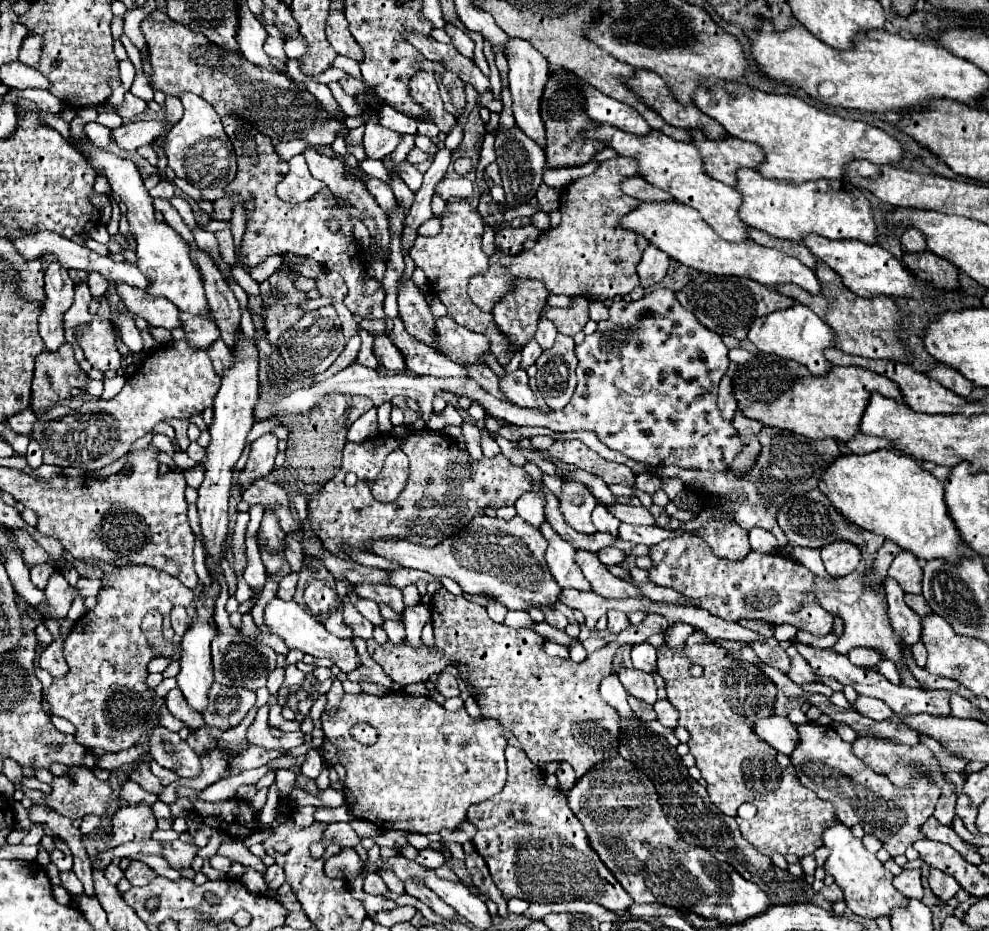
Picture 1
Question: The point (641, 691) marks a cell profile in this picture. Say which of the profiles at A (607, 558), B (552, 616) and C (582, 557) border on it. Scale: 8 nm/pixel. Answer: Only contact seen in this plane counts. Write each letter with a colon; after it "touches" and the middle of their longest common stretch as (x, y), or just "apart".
A: apart
B: apart
C: apart

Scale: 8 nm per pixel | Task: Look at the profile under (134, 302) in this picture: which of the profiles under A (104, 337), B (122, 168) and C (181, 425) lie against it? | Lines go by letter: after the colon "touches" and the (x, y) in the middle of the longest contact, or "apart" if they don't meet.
A: apart
B: touches (165, 298)
C: apart

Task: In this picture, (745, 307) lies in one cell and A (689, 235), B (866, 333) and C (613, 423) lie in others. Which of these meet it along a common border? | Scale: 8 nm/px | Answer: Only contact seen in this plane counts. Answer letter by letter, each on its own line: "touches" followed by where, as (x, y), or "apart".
A: touches (753, 280)
B: touches (784, 294)
C: touches (695, 316)

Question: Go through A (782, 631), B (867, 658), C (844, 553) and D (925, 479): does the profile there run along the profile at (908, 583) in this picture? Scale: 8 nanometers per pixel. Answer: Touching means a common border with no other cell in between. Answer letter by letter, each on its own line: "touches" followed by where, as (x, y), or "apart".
A: apart
B: apart
C: apart
D: touches (913, 555)

